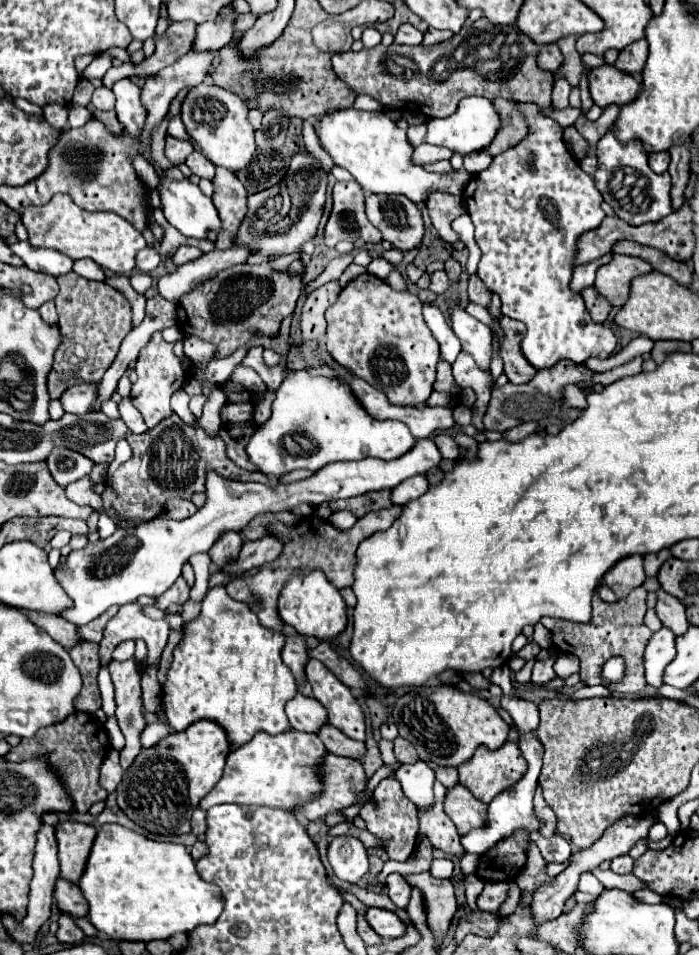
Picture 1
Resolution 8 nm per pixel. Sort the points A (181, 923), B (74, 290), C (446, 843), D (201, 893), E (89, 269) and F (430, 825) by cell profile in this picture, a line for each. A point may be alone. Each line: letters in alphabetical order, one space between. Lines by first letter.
A D
B
C F
E

